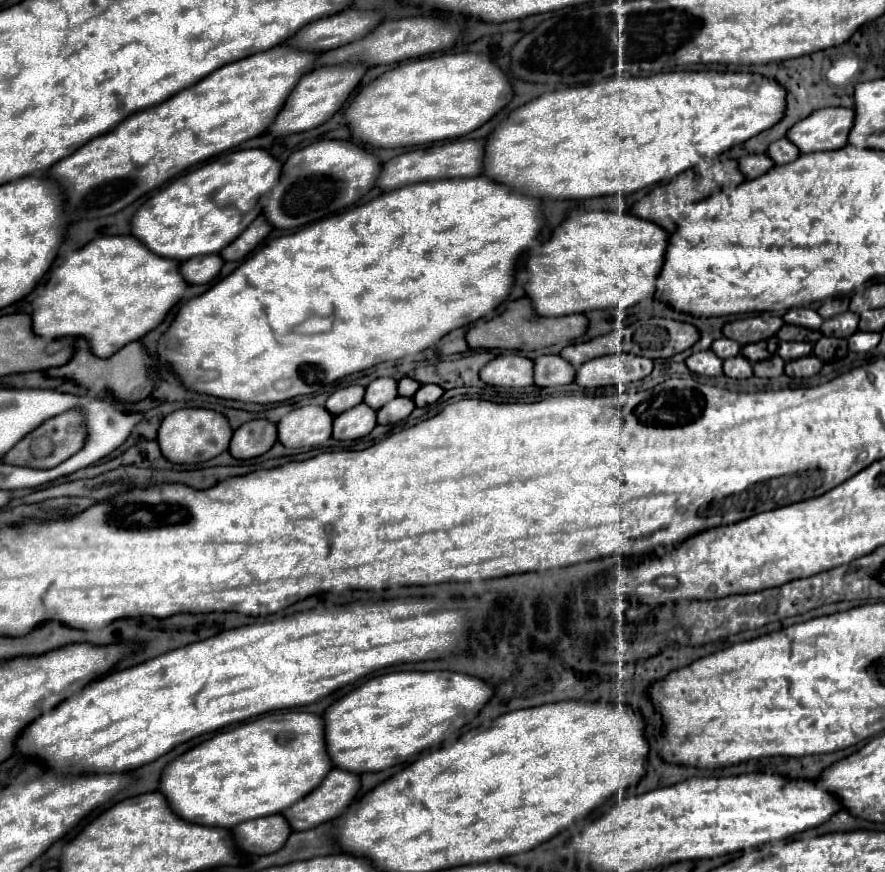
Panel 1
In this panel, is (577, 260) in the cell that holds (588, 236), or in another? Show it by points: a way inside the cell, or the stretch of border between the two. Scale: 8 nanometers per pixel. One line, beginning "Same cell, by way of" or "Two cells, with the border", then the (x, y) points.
Same cell, by way of (584, 255)

